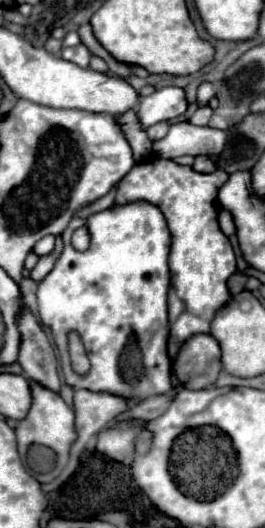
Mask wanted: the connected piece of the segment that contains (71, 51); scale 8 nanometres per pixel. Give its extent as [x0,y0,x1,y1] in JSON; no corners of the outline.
[61,44,91,68]

